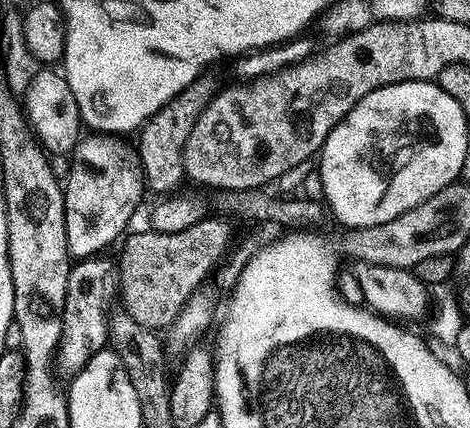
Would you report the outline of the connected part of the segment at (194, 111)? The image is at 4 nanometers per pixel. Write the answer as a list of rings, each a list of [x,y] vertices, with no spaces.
[[[211,72],[200,73],[199,77],[193,80],[193,84],[189,84],[177,96],[173,96],[173,100],[169,100],[162,106],[156,114],[149,116],[146,122],[139,127],[137,131],[137,149],[139,152],[139,162],[143,166],[143,176],[148,187],[151,186],[155,190],[167,190],[163,192],[171,192],[179,181],[184,181],[183,172],[183,149],[185,148],[185,140],[189,140],[189,132],[193,132],[193,124],[197,124],[197,120],[201,116],[201,112],[206,106],[215,99],[217,93],[217,85],[215,86],[215,78]]]

